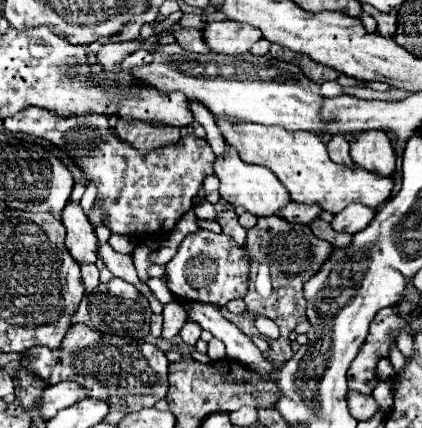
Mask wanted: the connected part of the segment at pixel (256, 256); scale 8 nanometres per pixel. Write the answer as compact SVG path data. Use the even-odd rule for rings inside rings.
M263 216L263 218L257 218L257 224L251 230L247 230L245 252L247 252L249 262L251 262L249 290L247 290L247 296L243 298L247 310L245 310L245 314L235 316L235 314L231 314L231 312L227 312L223 308L223 314L225 314L227 320L237 322L239 328L245 334L265 338L263 334L257 332L257 328L253 324L249 324L249 318L253 318L257 312L263 310L263 314L267 318L271 318L279 326L279 330L281 330L281 336L277 340L265 338L271 344L271 352L267 354L269 360L273 360L275 364L281 364L281 362L285 362L285 360L289 360L293 356L291 346L287 346L289 344L289 334L295 330L295 326L299 322L307 320L307 314L305 314L307 302L305 302L305 294L303 294L303 284L313 274L317 274L317 270L329 260L329 256L333 254L333 244L317 238L307 224L293 224L293 222L287 222L285 218L279 218L279 216ZM261 264L269 264L269 268L271 268L273 294L269 298L261 298L255 292L255 286L253 286L255 276L257 276L257 266L261 266Z

